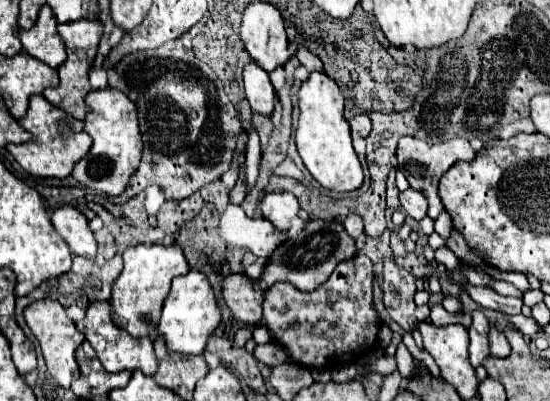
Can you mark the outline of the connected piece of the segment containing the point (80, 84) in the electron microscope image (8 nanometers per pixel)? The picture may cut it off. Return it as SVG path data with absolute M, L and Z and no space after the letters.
M77 20L77 22L69 22L69 24L59 24L57 32L59 32L63 44L65 44L67 60L57 68L59 80L61 80L59 86L45 90L43 96L47 98L49 104L65 110L73 118L83 120L85 114L87 114L87 106L85 106L83 98L87 96L87 92L91 92L87 72L89 72L89 68L91 68L91 64L95 60L95 52L97 52L97 44L101 40L101 34L103 34L103 26L101 26L99 20Z

